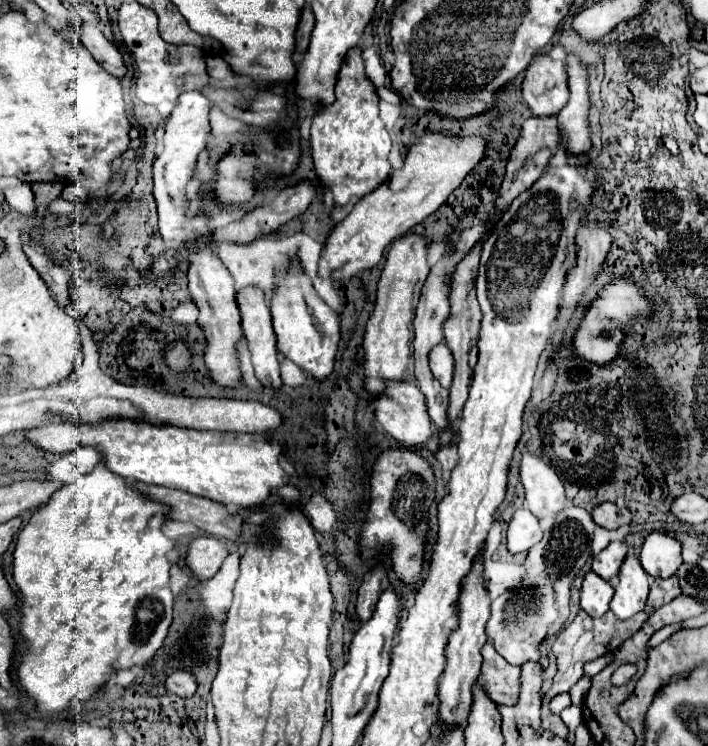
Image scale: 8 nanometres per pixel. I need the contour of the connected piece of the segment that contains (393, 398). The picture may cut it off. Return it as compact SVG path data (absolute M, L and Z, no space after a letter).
M392 382L392 386L384 390L384 398L376 402L376 420L392 438L396 438L406 446L424 444L432 436L432 420L426 410L426 400L416 384Z

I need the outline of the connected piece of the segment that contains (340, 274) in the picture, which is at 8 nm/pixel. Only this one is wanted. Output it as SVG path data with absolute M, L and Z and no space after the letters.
M424 132L414 144L400 170L392 170L392 176L378 186L368 198L362 198L354 210L334 228L322 250L318 274L324 278L346 280L356 276L364 268L374 268L386 250L386 246L404 236L426 216L436 212L446 198L462 184L484 158L490 146L486 136L448 136L442 132Z

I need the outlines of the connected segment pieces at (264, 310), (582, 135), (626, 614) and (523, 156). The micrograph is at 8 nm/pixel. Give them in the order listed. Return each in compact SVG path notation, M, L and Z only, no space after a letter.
M250 286L246 290L240 292L238 296L238 306L242 312L242 330L244 330L244 338L248 340L248 350L252 354L252 364L256 370L256 378L262 382L262 386L268 388L280 388L282 380L280 380L280 364L278 364L278 350L276 350L276 336L274 336L274 328L272 328L272 318L270 318L270 308L264 302L264 292L256 286Z
M568 56L568 84L570 84L570 102L558 114L560 130L568 134L566 150L574 156L586 154L590 150L590 94L588 94L588 68L580 64L576 56Z
M628 556L624 560L624 566L618 574L618 584L614 598L610 602L610 610L616 614L618 620L628 620L646 606L650 578L644 574L644 568L640 566L638 558Z
M530 118L522 124L522 138L518 138L516 146L510 152L510 158L508 158L508 164L506 164L506 176L504 176L504 182L500 186L498 198L494 202L496 212L504 212L512 204L512 200L522 190L526 190L526 186L532 186L532 182L536 182L542 176L550 158L556 154L558 138L560 136L558 136L556 118Z

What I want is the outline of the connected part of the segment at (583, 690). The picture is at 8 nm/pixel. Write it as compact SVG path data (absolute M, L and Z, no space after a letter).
M583 675L582 678L580 678L580 680L578 680L578 682L571 688L569 693L572 704L577 706L584 704L584 699L591 686L591 680L592 678L590 676Z

